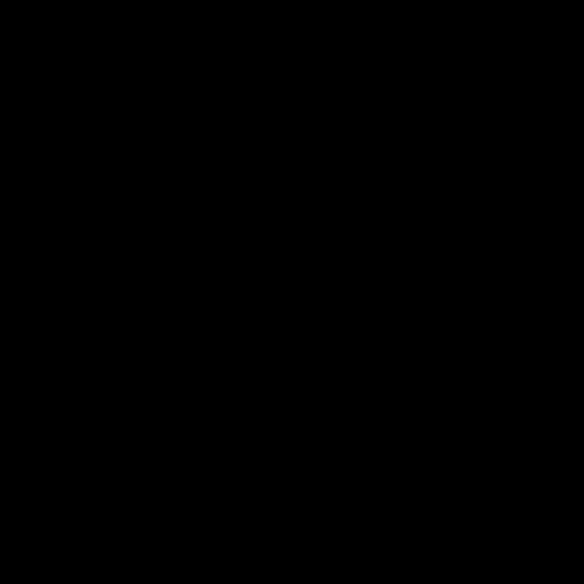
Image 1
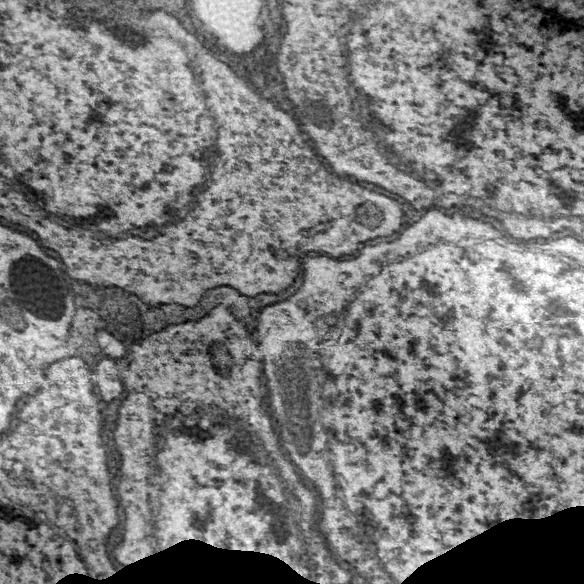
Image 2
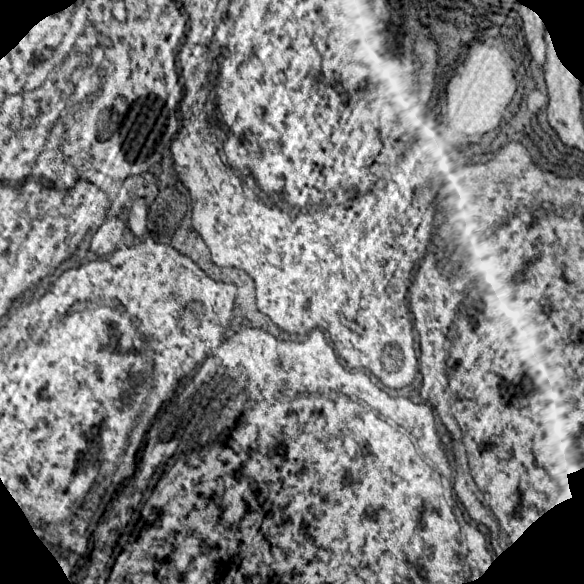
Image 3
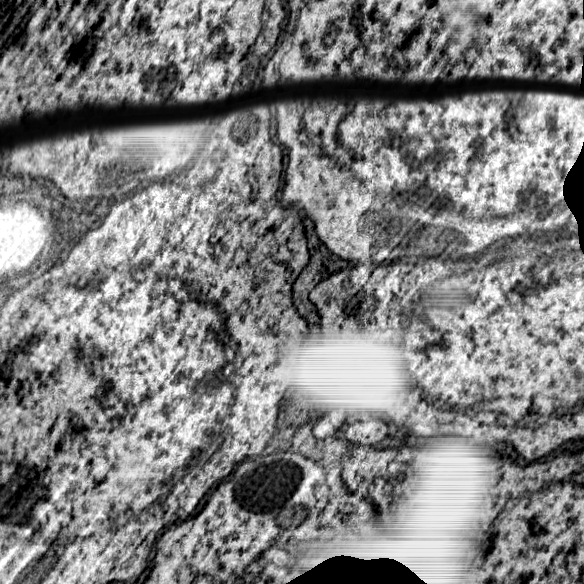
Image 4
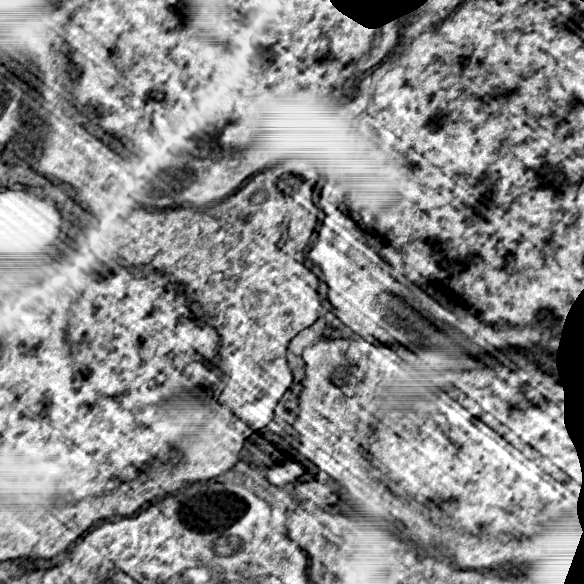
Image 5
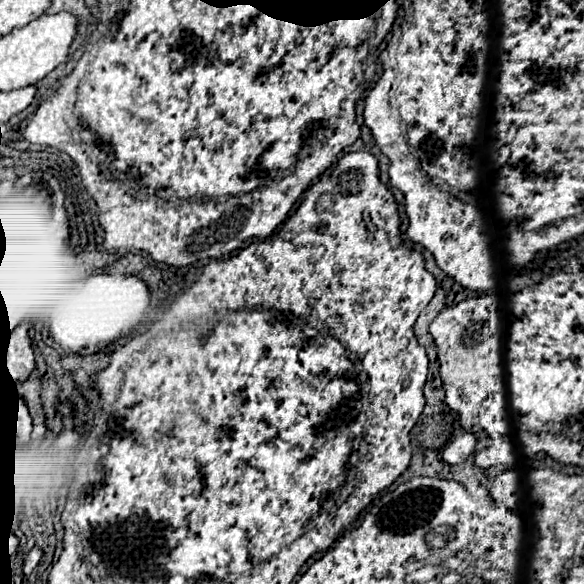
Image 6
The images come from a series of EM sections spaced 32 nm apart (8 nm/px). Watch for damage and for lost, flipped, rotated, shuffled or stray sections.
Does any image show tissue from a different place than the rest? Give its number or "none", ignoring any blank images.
none

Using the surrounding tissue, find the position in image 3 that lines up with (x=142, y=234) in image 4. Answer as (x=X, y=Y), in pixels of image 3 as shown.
(x=397, y=213)

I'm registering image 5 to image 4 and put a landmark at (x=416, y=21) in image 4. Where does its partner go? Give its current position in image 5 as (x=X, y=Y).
(x=519, y=80)

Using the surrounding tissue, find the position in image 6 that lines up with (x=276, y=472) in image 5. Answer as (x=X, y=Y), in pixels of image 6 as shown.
(x=452, y=451)

